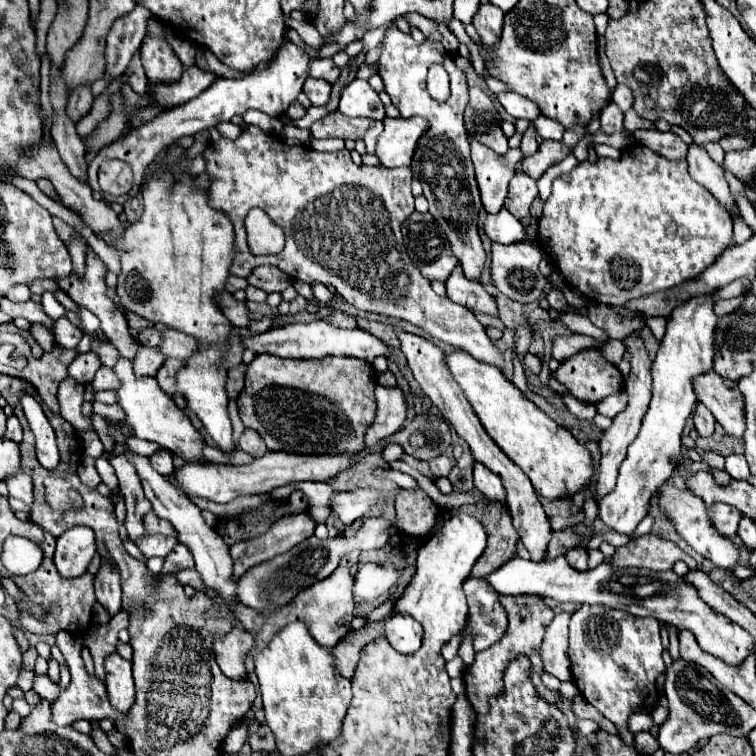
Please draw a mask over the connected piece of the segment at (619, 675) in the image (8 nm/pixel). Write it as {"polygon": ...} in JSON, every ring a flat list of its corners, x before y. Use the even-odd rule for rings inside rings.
{"polygon":[[581,605,569,621,571,673,583,697,597,707,619,731,619,737,633,745,627,721,637,711,649,711,659,703,655,679,665,673,663,645,657,619,637,619,629,613,603,605]]}

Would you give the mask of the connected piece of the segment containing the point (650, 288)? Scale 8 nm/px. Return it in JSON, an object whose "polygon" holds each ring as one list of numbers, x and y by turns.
{"polygon":[[635,145,621,159,601,157,597,163,583,161,571,173,557,177,553,181,553,193,543,205,539,233,545,239,551,259,571,287,589,297,589,285,595,301,615,307,697,277,729,247,733,221,725,207,691,179,685,159,669,161,647,147]]}

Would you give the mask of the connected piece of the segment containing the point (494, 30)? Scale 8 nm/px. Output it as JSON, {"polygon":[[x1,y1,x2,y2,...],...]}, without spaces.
{"polygon":[[485,3,479,7,477,15,473,17,473,25,481,37,481,41,491,47,495,41,499,41,501,37,501,29,503,29,503,11,491,3]]}

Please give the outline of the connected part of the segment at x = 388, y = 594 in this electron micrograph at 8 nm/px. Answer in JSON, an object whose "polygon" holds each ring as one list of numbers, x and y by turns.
{"polygon":[[395,527,395,533,389,539,391,543,387,547,381,547,377,551,361,553,359,555,359,569,355,575,355,587,353,587,353,597,355,597,355,617,365,617,369,615,375,607,379,607,385,601,393,601,401,595,401,591,411,583,413,571,415,571,415,557,419,543,425,543,427,537,415,537,409,535,401,529]]}

